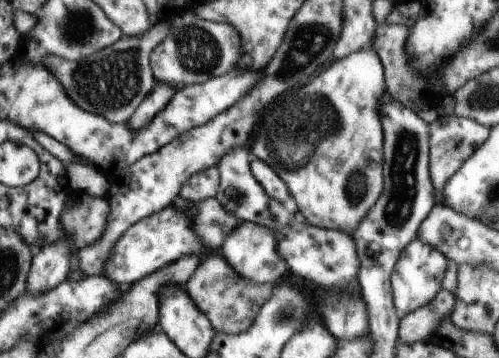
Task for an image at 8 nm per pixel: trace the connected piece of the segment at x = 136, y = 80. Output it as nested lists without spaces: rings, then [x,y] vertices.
[[[157,23],[144,35],[122,36],[107,48],[87,55],[80,61],[70,61],[57,55],[47,55],[42,63],[64,85],[68,95],[82,109],[105,116],[113,123],[127,123],[157,83],[150,65],[150,54],[167,36],[169,29],[169,23]]]

